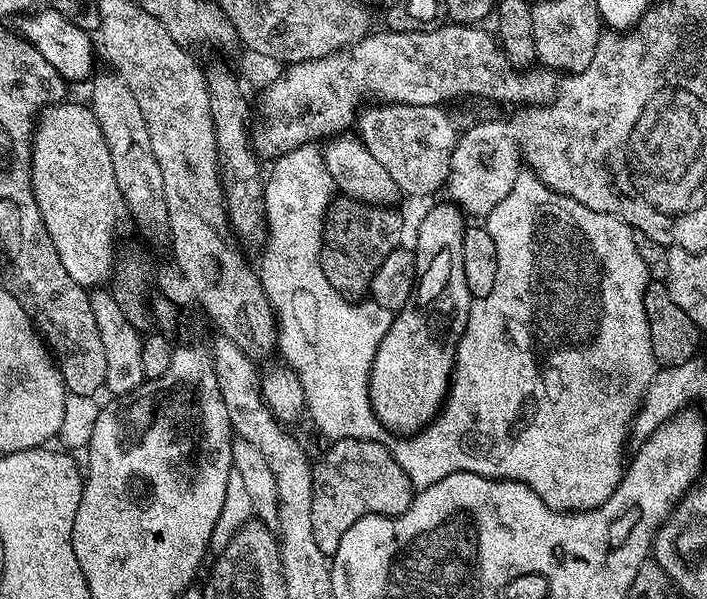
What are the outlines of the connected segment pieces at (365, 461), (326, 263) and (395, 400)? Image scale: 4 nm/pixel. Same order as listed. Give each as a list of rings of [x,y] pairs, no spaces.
[[[337,440],[327,445],[329,448],[317,459],[312,465],[312,501],[310,502],[310,519],[314,525],[314,542],[318,542],[318,550],[322,550],[327,557],[332,557],[338,550],[338,542],[342,542],[342,534],[346,534],[346,530],[350,530],[350,526],[354,526],[354,522],[358,522],[358,518],[366,518],[367,516],[397,516],[407,510],[412,505],[414,489],[410,478],[406,478],[406,470],[402,470],[402,466],[398,466],[398,462],[393,458],[389,445],[380,440]]]
[[[337,195],[324,214],[324,233],[320,243],[320,265],[326,282],[336,292],[349,298],[360,298],[367,293],[370,282],[382,266],[386,254],[401,247],[404,236],[404,220],[392,206],[367,204]]]
[[[446,200],[444,204],[432,207],[423,216],[416,230],[416,242],[412,244],[416,266],[413,299],[393,315],[390,330],[379,343],[368,379],[371,408],[380,424],[387,431],[396,432],[395,434],[412,435],[423,429],[443,407],[444,399],[451,387],[455,343],[465,332],[474,299],[466,284],[466,274],[463,269],[462,238],[465,227],[466,218],[463,212],[451,201]]]

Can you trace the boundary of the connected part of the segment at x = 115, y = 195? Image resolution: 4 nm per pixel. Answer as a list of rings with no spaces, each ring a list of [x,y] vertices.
[[[68,103],[51,104],[36,121],[36,130],[32,133],[32,189],[42,214],[42,222],[46,222],[50,242],[54,242],[58,258],[62,258],[62,266],[66,266],[66,274],[70,274],[70,278],[74,278],[74,282],[83,288],[92,290],[107,285],[113,275],[118,259],[116,231],[124,216],[126,220],[126,205],[122,190],[118,190],[118,178],[114,178],[110,146],[106,146],[106,138],[102,138],[98,118],[94,118],[87,103]]]

